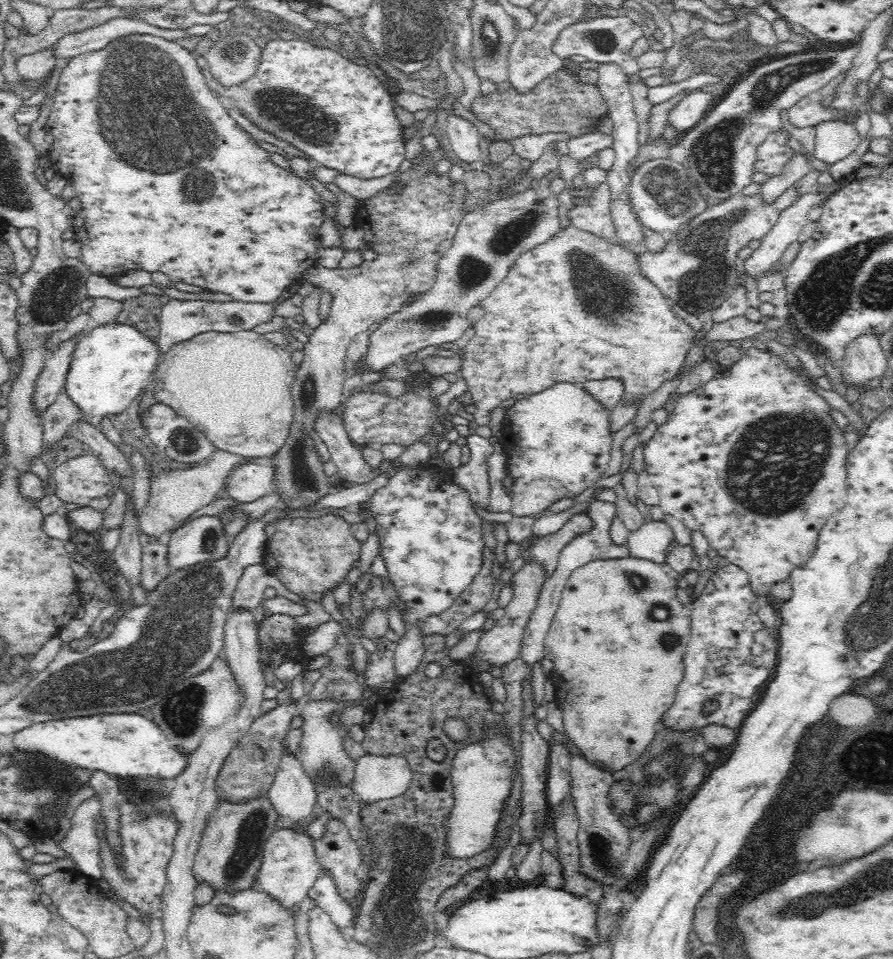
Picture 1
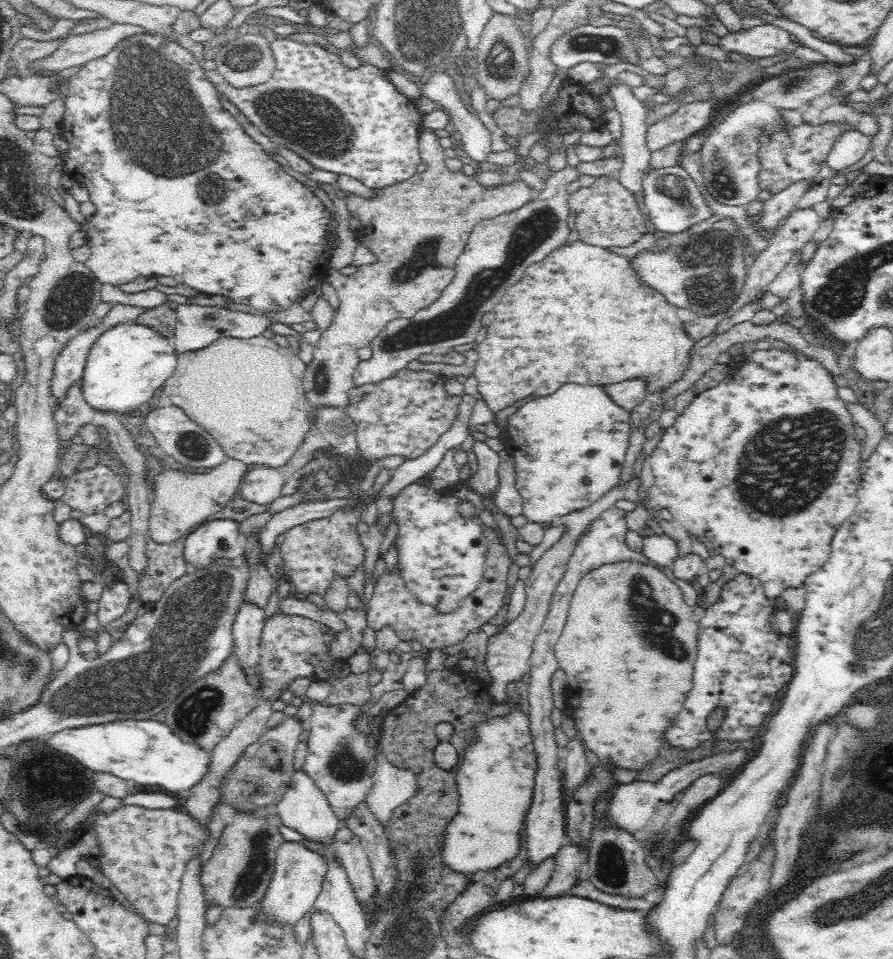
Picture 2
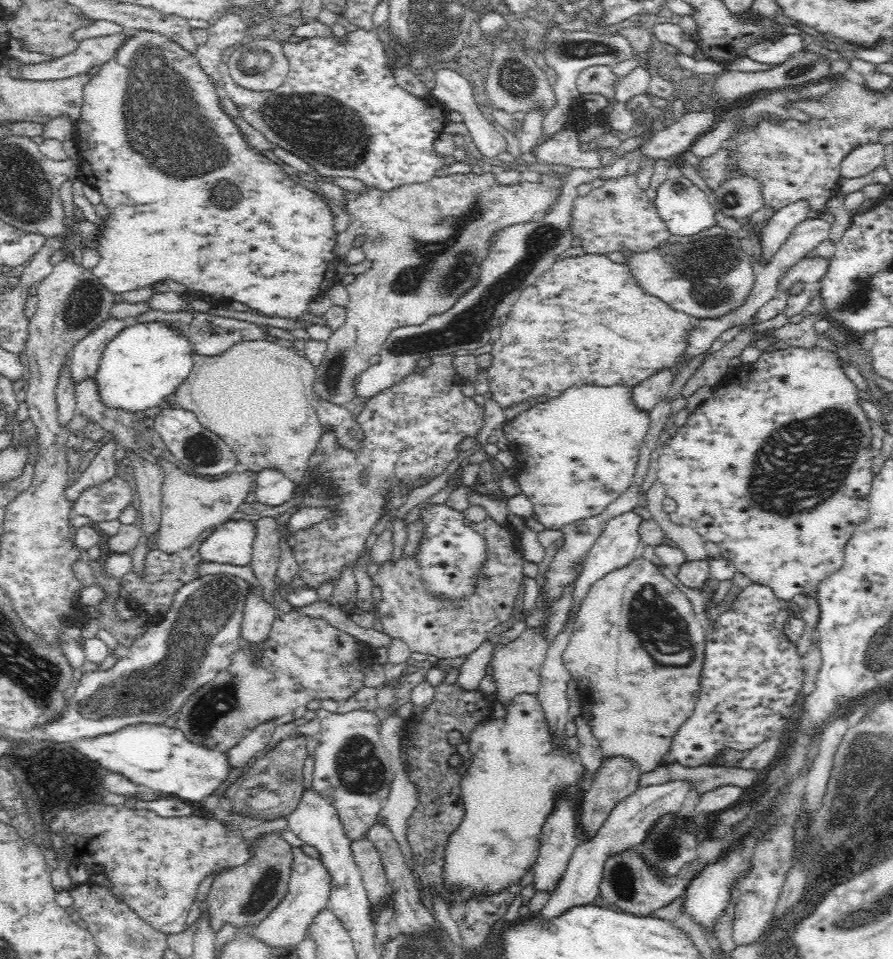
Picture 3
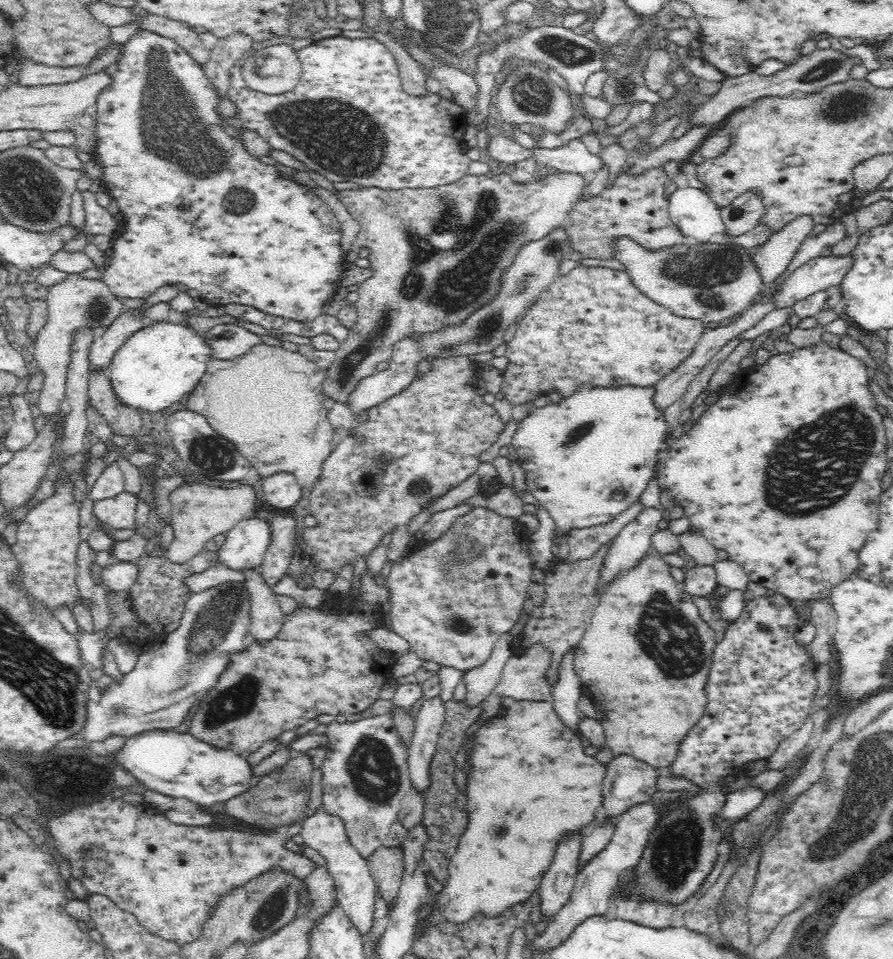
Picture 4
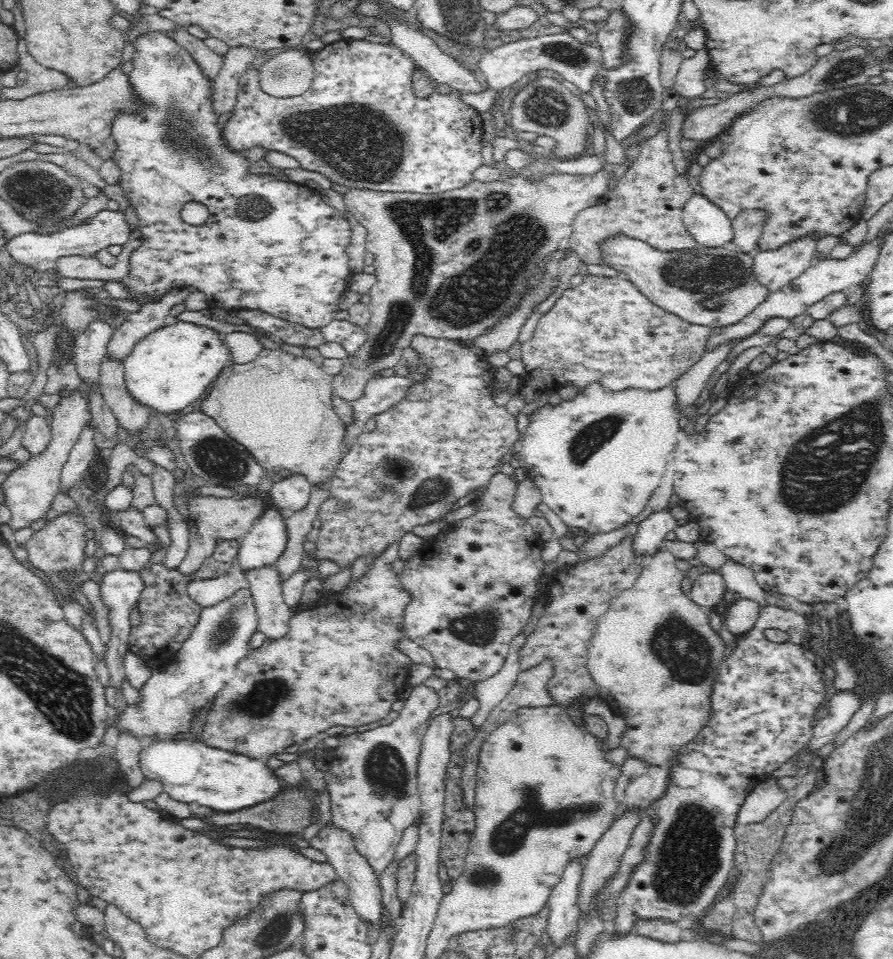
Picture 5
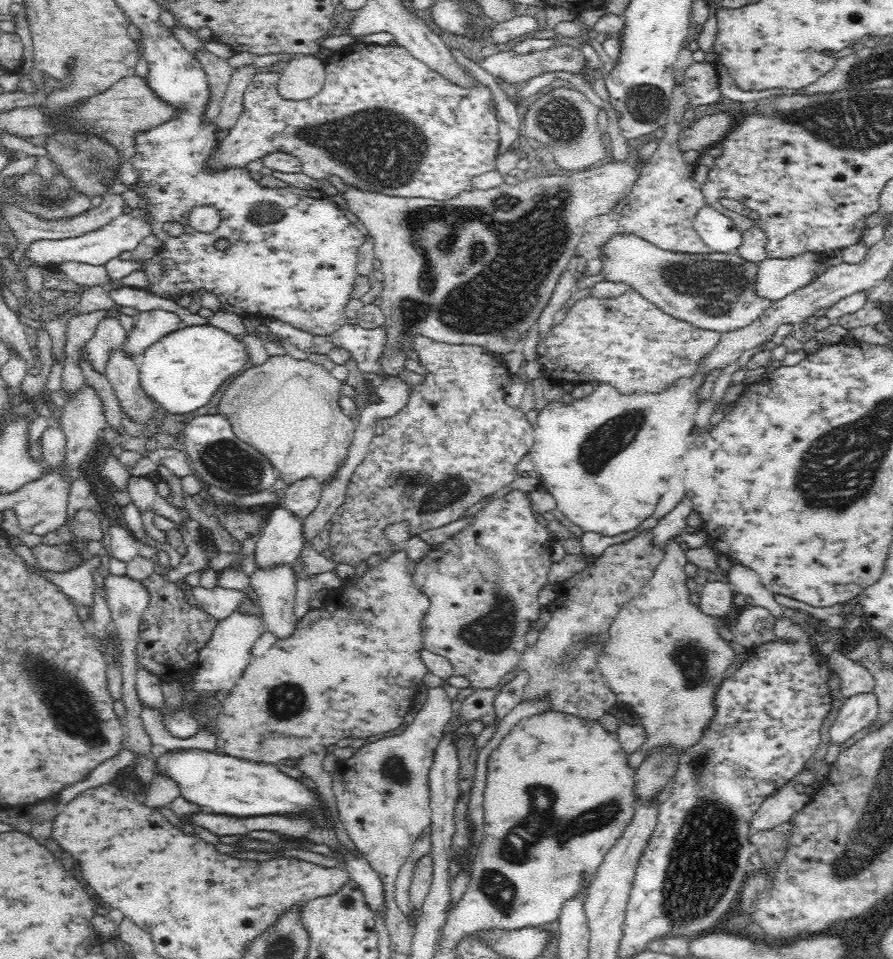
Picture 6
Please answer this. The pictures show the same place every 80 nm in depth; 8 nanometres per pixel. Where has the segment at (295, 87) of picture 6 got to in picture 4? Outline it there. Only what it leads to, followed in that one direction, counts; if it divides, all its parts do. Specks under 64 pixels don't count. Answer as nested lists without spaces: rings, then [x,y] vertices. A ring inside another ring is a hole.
[[[288,41],[266,46],[261,54],[246,59],[239,66],[244,85],[263,94],[282,94],[294,90],[302,72],[294,50]]]

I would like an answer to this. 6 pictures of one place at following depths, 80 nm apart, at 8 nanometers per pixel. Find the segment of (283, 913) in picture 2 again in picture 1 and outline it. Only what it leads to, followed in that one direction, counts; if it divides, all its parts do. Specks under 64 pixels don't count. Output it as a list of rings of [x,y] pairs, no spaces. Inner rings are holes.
[[[289,822],[288,826],[280,828],[276,826],[270,836],[262,838],[260,851],[260,868],[258,868],[257,883],[264,891],[268,891],[272,897],[276,897],[288,911],[295,907],[295,904],[308,895],[308,889],[322,874],[318,861],[315,857],[313,839],[304,832],[304,826],[300,823]]]

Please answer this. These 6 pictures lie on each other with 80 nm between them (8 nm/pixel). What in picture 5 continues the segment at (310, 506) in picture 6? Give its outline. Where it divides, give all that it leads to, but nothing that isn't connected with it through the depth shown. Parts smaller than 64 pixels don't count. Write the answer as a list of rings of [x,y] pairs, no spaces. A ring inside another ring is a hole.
[[[290,475],[275,480],[268,488],[268,496],[274,502],[274,507],[284,513],[302,510],[311,498],[314,485],[303,476]]]

